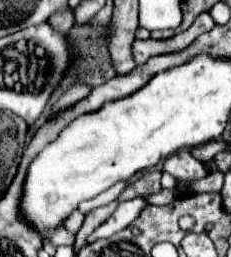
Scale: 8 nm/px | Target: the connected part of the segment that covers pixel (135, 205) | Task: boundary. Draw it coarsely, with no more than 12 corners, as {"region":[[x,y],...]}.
{"region":[[144,197],[118,205],[88,241],[110,237],[130,225],[148,205]]}

